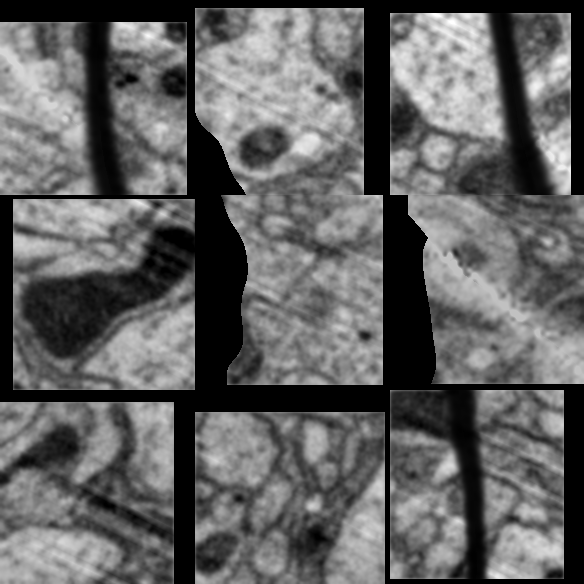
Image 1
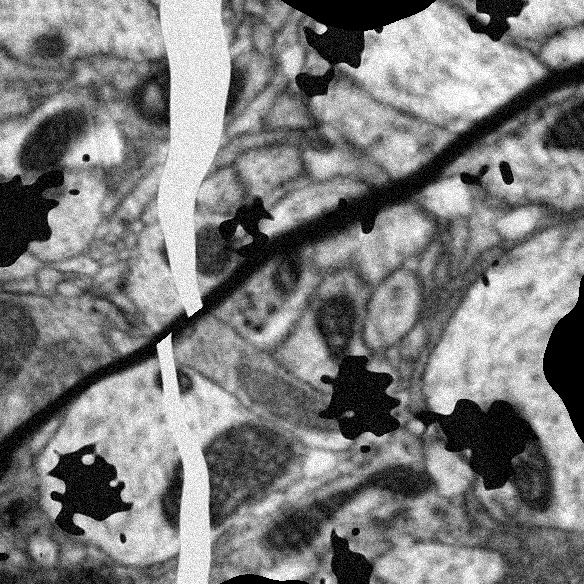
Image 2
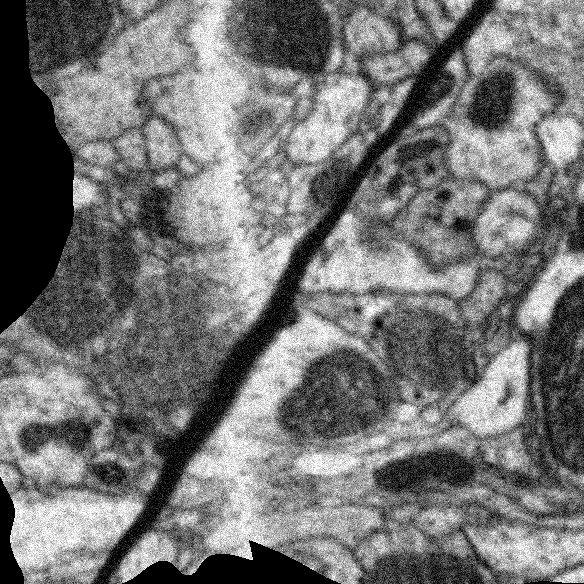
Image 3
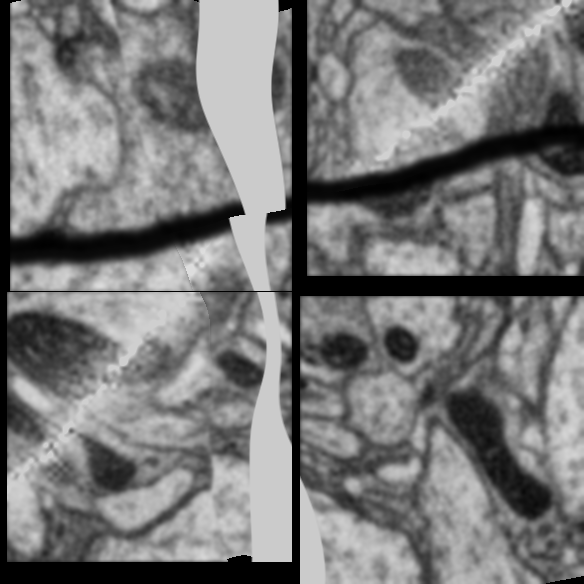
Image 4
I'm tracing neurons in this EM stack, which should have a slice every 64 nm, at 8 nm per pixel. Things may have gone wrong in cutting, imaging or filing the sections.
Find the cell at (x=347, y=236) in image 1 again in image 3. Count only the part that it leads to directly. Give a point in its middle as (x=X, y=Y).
(x=162, y=142)

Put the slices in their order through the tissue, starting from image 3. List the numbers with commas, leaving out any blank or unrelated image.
3, 2, 4, 1

